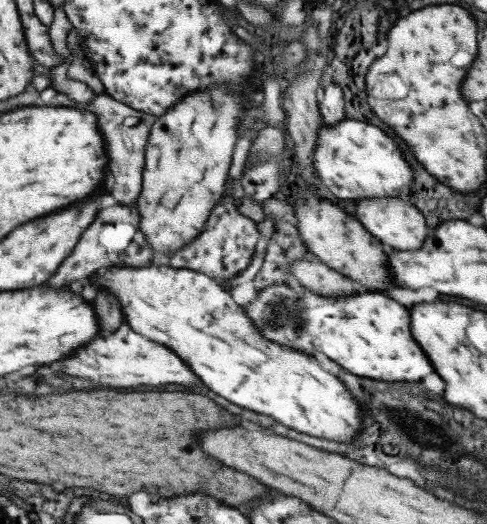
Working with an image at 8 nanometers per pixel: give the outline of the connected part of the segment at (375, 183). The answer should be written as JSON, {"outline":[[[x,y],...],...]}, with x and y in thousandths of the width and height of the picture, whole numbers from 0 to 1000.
{"outline":[[[702,227],[688,237],[657,233],[649,254],[649,281],[637,296],[637,313],[657,344],[657,353],[674,370],[721,393],[723,385],[747,376],[836,376],[846,368],[846,324],[830,305],[821,284],[803,261],[776,244],[731,227]]]}

